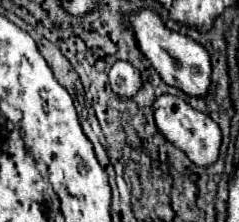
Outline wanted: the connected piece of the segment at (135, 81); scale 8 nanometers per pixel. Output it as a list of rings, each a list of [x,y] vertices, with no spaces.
[[[117,61],[109,71],[109,83],[119,97],[133,97],[141,89],[141,75],[131,63]]]

